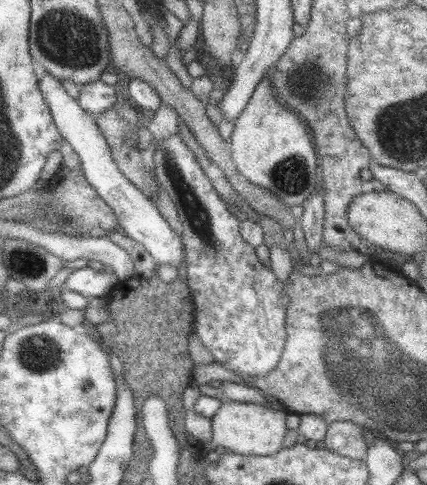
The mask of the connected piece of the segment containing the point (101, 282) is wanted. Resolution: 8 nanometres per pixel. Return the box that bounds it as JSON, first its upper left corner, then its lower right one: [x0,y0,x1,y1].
[63,267,121,298]

